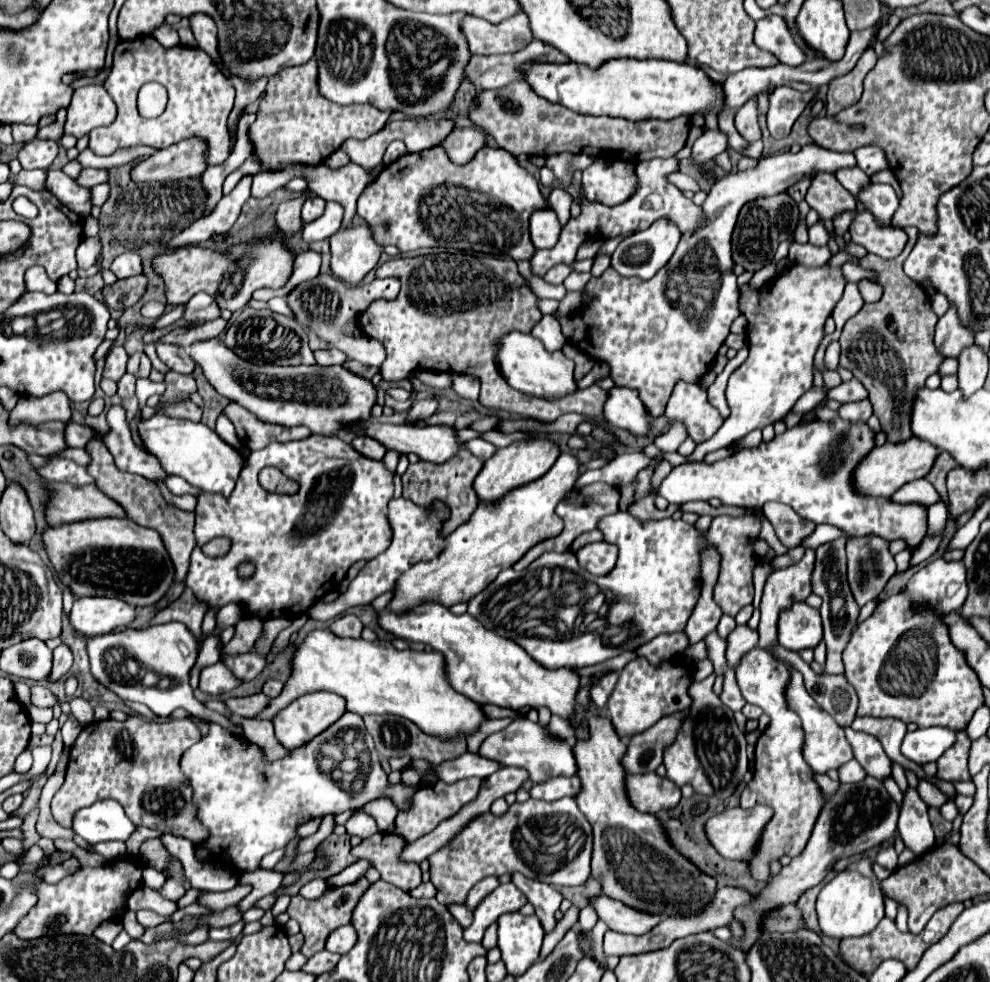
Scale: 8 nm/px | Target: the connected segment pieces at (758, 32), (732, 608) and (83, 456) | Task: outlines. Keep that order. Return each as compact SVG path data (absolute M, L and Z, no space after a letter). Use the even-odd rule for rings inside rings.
M769 14L757 20L753 38L759 48L773 52L783 64L799 66L805 62L803 52L799 52L797 44L791 40L791 34L787 32L783 18L777 14Z
M715 516L713 524L709 528L709 540L711 540L711 544L717 546L717 550L723 556L723 560L721 560L721 574L719 574L719 580L715 584L713 596L715 596L717 606L721 606L723 612L729 614L729 616L735 616L743 606L753 602L751 572L753 572L753 566L755 566L757 558L753 556L753 550L747 544L749 536L759 536L759 522L753 520L753 518Z
M65 448L63 452L57 452L57 454L51 454L55 458L69 458L73 462L77 462L79 466L87 466L89 464L89 456L83 448Z

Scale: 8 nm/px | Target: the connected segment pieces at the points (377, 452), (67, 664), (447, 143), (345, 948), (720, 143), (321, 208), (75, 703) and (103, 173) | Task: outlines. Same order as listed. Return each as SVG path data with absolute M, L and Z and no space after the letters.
M357 436L353 438L353 446L357 448L357 452L361 452L363 456L371 458L371 460L381 460L387 452L387 448L383 448L383 444L379 444L377 440L369 438L369 436Z
M61 644L53 650L53 670L51 670L51 680L57 680L69 672L73 664L73 652L67 644Z
M453 128L451 134L441 142L447 148L447 154L457 164L463 164L475 156L475 152L485 144L483 130L477 128Z
M347 924L347 926L337 928L335 932L329 934L325 948L327 948L329 952L335 952L335 954L341 954L341 956L343 956L343 954L347 954L347 952L355 946L355 942L357 942L355 928L353 928L351 924Z
M705 130L693 144L693 152L691 152L691 160L695 166L703 166L709 160L713 160L717 154L721 154L727 148L727 136L717 130Z
M311 198L311 200L307 200L305 204L303 204L303 212L301 212L301 218L305 220L305 222L313 222L313 220L317 220L323 212L325 212L325 200L323 198Z
M73 698L69 700L69 706L71 706L71 714L77 718L81 726L87 726L89 722L93 722L93 706L87 700Z
M83 168L75 180L79 186L95 186L101 182L107 182L107 170L97 170L97 168Z

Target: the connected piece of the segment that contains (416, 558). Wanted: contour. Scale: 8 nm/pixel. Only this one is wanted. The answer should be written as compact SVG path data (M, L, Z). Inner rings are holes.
M393 498L387 508L387 520L389 520L389 526L393 532L389 548L367 562L367 566L357 574L357 578L349 584L349 590L343 596L339 596L335 602L329 602L329 604L317 602L309 610L309 616L313 620L333 620L347 608L357 606L357 604L369 604L383 592L389 592L393 588L395 580L407 568L411 568L413 564L417 564L421 560L429 560L431 556L437 556L445 548L445 538L439 536L439 520L443 520L443 516L447 516L447 508L443 508L443 504L437 512L427 516L427 512L423 512L423 508L419 508L417 504L413 504L405 498Z

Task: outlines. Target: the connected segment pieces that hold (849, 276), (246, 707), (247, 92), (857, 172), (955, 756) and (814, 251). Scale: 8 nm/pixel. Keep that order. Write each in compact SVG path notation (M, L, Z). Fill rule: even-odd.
M843 264L841 266L841 274L843 274L843 278L847 280L847 282L857 282L857 280L861 280L861 278L869 278L869 280L875 280L875 276L871 276L871 272L867 272L867 270L863 270L859 264Z
M261 692L261 694L247 696L247 698L229 698L229 700L225 700L225 704L231 710L233 718L235 716L237 718L253 718L265 710L265 706L269 704L269 698Z
M233 78L233 86L235 86L235 90L237 90L237 98L235 98L235 106L233 106L231 114L229 114L227 126L229 126L229 134L233 136L233 142L235 142L235 132L237 132L239 116L243 114L245 106L249 106L251 102L255 102L255 100L261 98L261 94L265 92L267 80L255 82L255 84L243 84L243 80L235 80L235 78Z
M857 166L835 172L835 178L837 178L853 196L871 184L871 178Z
M955 730L955 744L945 750L945 754L937 760L937 778L945 782L973 782L969 774L969 750L971 738L965 730Z
M791 244L789 248L789 258L795 264L803 264L803 266L825 266L827 260L831 258L829 248L815 248L811 244Z

